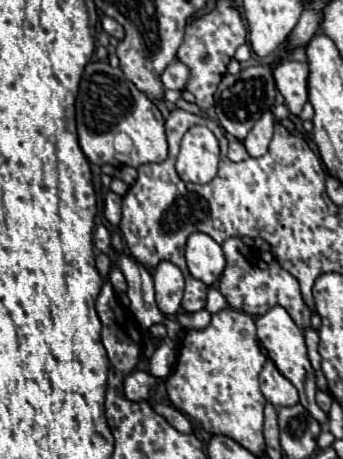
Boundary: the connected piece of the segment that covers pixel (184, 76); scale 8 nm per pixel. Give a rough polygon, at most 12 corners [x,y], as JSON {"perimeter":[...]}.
{"perimeter":[[174,61],[160,81],[166,89],[184,89],[188,67]]}

